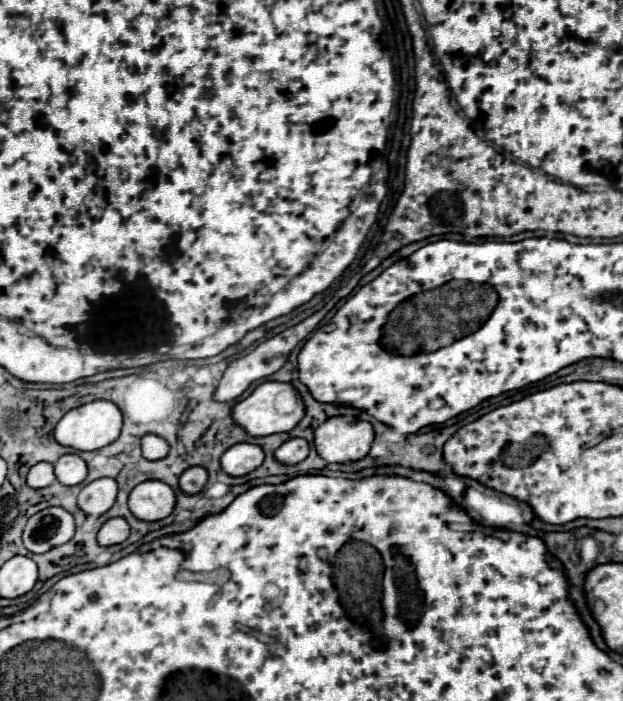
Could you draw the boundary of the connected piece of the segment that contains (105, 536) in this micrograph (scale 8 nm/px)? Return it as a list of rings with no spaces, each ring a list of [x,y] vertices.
[[[111,518],[107,520],[99,534],[97,534],[97,542],[101,546],[113,546],[113,544],[121,544],[129,538],[129,524],[123,518]]]

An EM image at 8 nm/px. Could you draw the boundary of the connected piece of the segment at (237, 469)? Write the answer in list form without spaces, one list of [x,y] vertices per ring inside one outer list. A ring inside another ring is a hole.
[[[235,444],[221,456],[221,468],[229,476],[245,476],[263,464],[263,450],[255,444]]]

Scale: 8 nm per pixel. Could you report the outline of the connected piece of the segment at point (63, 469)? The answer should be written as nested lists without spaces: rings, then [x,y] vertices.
[[[65,454],[55,464],[55,476],[65,486],[81,484],[87,478],[87,464],[77,454]]]

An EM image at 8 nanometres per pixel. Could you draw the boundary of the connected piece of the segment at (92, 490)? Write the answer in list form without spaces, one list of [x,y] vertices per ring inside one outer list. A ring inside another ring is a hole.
[[[99,478],[87,484],[77,498],[77,506],[93,518],[103,516],[117,498],[117,482],[113,478]]]

